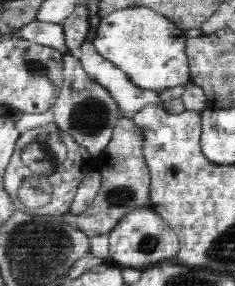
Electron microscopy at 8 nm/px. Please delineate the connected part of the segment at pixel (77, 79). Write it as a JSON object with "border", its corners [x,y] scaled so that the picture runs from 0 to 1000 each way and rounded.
{"border":[[[285,182],[264,203],[272,294],[251,339],[213,385],[226,392],[226,430],[255,458],[285,462],[336,510],[362,510],[391,549],[421,549],[472,497],[489,441],[519,409],[506,371],[472,329],[362,255],[340,206]]]}

